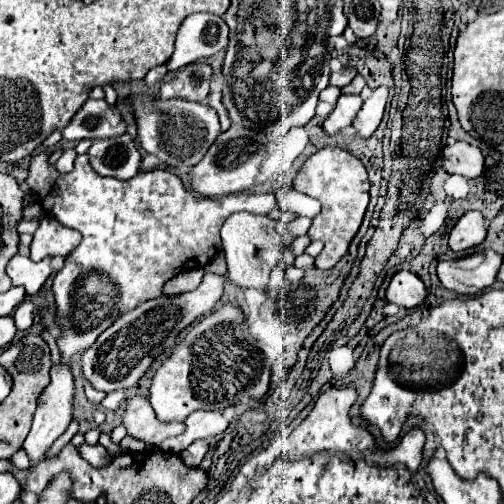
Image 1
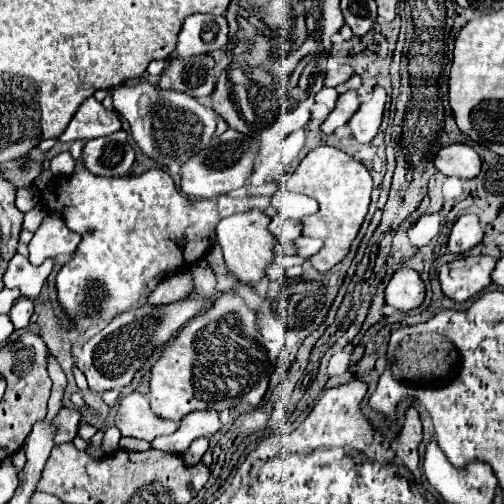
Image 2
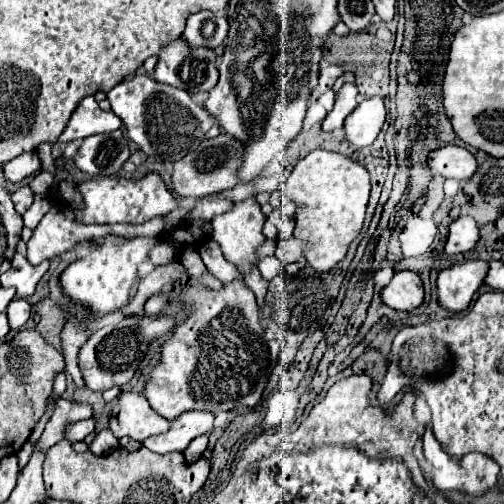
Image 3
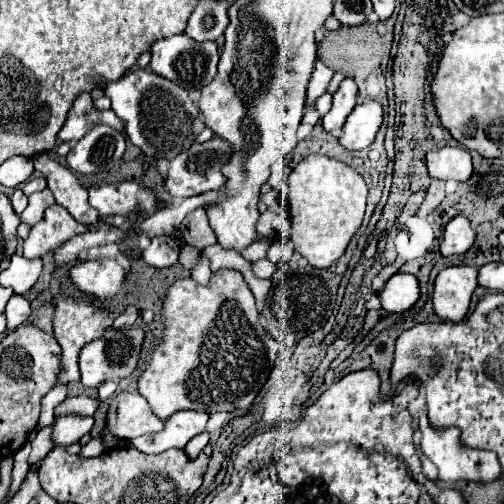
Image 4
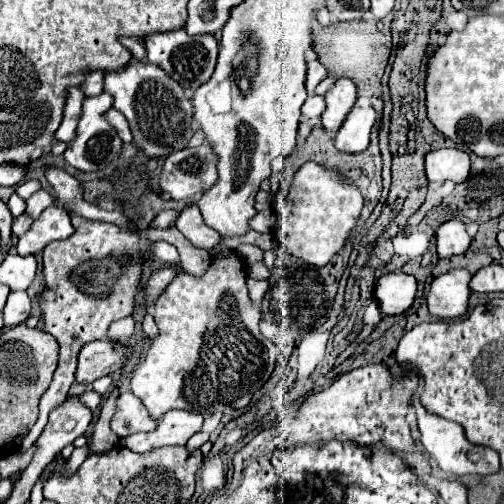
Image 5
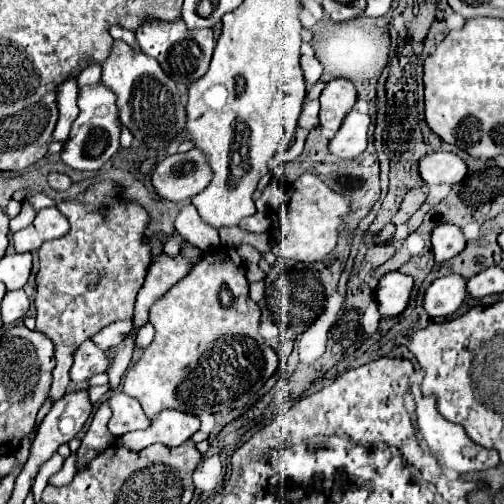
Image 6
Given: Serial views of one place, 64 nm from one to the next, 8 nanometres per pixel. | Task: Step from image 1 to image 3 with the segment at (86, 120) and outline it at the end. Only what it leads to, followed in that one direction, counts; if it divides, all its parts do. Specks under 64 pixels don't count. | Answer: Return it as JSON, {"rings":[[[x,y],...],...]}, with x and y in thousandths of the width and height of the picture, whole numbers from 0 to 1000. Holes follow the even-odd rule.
{"rings":[[[171,190],[151,210],[151,222],[143,222],[139,242],[115,278],[119,282],[163,278],[167,270],[183,270],[194,262],[222,262],[222,258],[234,258],[238,250],[242,250],[242,238],[230,226],[198,218],[187,190]]]}

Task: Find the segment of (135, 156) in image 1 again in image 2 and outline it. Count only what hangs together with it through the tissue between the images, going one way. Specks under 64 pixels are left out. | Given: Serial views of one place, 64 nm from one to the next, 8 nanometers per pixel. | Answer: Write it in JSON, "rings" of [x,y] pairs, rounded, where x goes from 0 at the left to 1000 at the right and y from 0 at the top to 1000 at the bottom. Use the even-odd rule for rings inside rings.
{"rings":[[[250,262],[183,274],[167,286],[163,325],[190,349],[254,349],[266,325],[266,298],[250,278]]]}

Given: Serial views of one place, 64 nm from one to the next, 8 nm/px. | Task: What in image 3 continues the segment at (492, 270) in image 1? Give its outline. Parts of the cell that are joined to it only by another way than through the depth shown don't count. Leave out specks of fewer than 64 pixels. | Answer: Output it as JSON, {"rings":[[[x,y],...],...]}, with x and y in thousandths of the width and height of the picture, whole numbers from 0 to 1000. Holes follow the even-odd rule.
{"rings":[[[933,516],[873,536],[865,556],[873,611],[897,623],[925,615],[940,579],[960,563],[964,536],[968,536],[968,520],[956,516]]]}

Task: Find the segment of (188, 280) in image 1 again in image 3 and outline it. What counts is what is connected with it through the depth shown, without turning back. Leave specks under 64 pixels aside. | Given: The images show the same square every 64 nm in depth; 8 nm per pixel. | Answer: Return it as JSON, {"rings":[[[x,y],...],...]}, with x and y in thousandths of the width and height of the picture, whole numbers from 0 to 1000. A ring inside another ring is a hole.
{"rings":[[[306,583],[302,591],[294,591],[294,599],[290,599],[290,607],[286,607],[286,623],[306,627],[306,623],[313,623],[313,619],[321,615],[325,603],[329,603],[329,591],[325,591],[321,583]]]}

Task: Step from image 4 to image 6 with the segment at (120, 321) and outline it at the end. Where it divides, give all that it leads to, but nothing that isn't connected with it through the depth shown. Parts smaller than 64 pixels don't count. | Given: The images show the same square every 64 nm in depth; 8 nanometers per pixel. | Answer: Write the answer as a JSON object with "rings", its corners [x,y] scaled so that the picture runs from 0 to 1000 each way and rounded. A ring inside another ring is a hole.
{"rings":[[[258,635],[222,639],[218,647],[202,651],[202,655],[190,659],[190,663],[183,663],[179,675],[190,679],[190,687],[202,690],[202,694],[222,694],[222,690],[230,690],[230,687],[246,675],[246,667],[250,667],[258,655],[262,655],[262,639],[258,639]]]}

